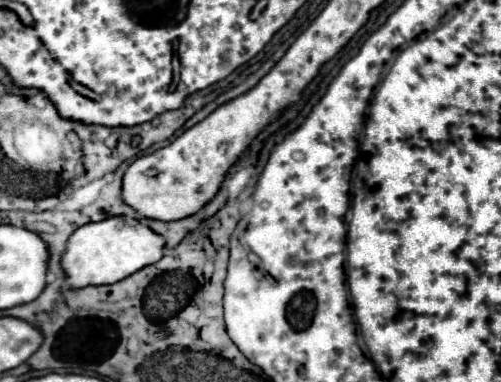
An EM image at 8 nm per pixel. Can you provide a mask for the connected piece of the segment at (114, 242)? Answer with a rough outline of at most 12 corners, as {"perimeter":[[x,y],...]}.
{"perimeter":[[129,217],[79,227],[69,285],[111,285],[157,263],[165,237]]}

